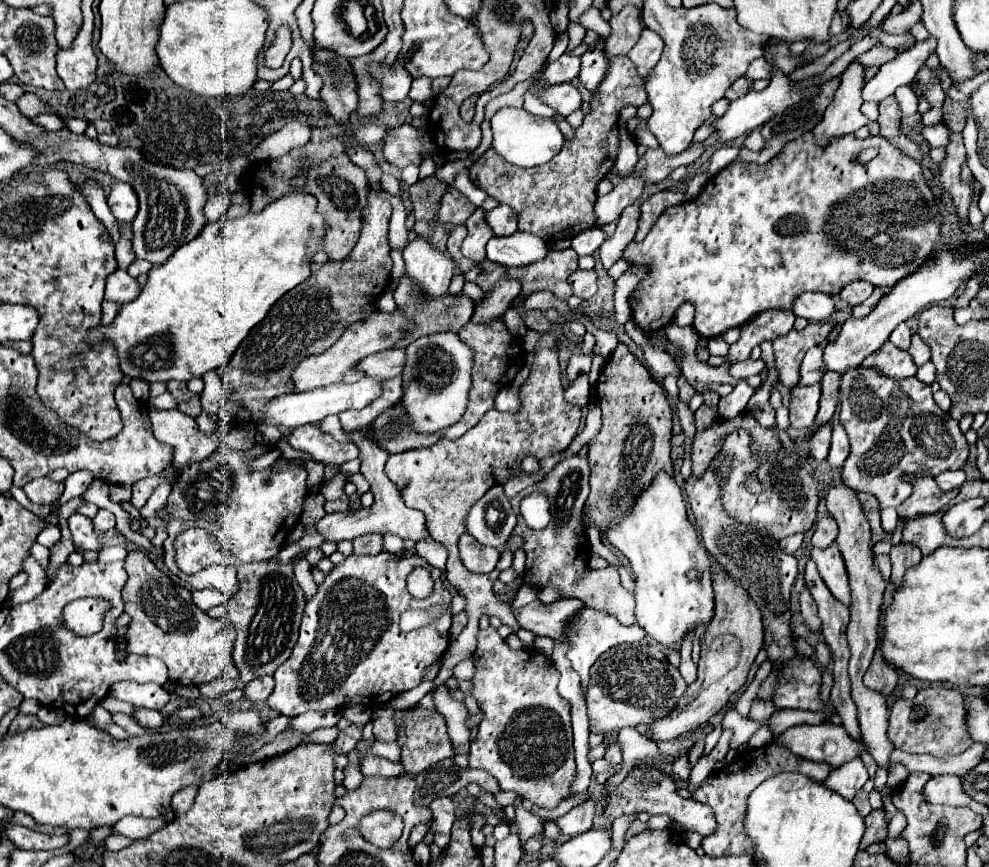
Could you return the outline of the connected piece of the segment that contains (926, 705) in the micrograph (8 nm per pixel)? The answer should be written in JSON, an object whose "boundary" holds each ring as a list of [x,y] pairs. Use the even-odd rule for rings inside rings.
{"boundary":[[[932,686],[920,690],[914,700],[896,700],[890,710],[888,738],[898,750],[906,750],[910,754],[932,754],[940,758],[962,754],[972,744],[966,728],[964,694],[956,688]]]}

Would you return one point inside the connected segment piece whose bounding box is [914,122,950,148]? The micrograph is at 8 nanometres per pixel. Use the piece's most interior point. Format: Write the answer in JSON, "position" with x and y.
{"position":[937,135]}

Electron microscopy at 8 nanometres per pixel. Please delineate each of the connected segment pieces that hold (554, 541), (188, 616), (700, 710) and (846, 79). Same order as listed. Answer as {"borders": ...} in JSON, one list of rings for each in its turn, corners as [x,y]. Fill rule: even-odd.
{"borders":[[[[572,456],[556,464],[556,468],[542,480],[534,485],[524,488],[518,494],[509,499],[514,512],[518,514],[518,524],[514,528],[514,534],[522,536],[524,550],[526,550],[526,572],[524,572],[524,582],[536,588],[546,588],[546,586],[556,586],[562,590],[564,598],[576,596],[580,598],[586,606],[594,606],[598,610],[604,610],[608,614],[614,614],[620,624],[634,624],[634,594],[624,590],[620,584],[618,570],[614,566],[604,568],[604,570],[588,570],[588,554],[590,550],[586,548],[586,530],[582,528],[582,508],[588,498],[588,476],[590,476],[590,466],[588,458],[582,456]],[[546,490],[550,494],[550,504],[552,504],[552,514],[554,520],[544,528],[544,530],[532,530],[526,526],[520,514],[520,500],[528,496],[530,492]]],[[[128,552],[126,560],[126,572],[128,572],[128,582],[124,586],[124,612],[130,614],[130,624],[128,624],[128,634],[126,634],[126,644],[130,654],[146,654],[146,656],[158,656],[166,662],[168,666],[168,678],[174,684],[182,686],[200,686],[204,682],[210,682],[214,678],[238,678],[238,670],[232,662],[232,646],[234,646],[234,628],[218,620],[210,618],[206,612],[198,610],[192,604],[190,592],[182,586],[174,586],[174,582],[160,572],[152,560],[144,552]]],[[[716,572],[712,580],[716,594],[716,614],[706,626],[706,632],[700,640],[702,654],[698,662],[698,680],[686,688],[686,692],[678,700],[678,706],[674,706],[674,710],[670,710],[666,718],[658,718],[658,722],[648,724],[648,732],[654,742],[674,740],[698,730],[700,726],[706,726],[710,718],[728,702],[730,694],[746,682],[748,670],[762,648],[764,630],[758,606],[748,600],[750,596],[746,596],[746,590],[742,590],[742,586],[738,586],[738,582],[734,582],[734,578],[730,578],[728,574]]],[[[852,62],[842,74],[842,86],[836,90],[834,100],[826,108],[822,122],[812,130],[818,146],[828,146],[834,138],[852,134],[862,126],[868,126],[870,134],[878,134],[878,122],[870,122],[860,112],[862,86],[864,66]]]]}

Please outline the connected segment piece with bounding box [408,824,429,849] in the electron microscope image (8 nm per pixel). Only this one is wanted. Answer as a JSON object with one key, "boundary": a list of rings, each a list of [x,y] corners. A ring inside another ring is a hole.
{"boundary":[[[420,824],[415,826],[410,833],[408,844],[410,848],[414,848],[418,843],[420,843],[425,835],[427,834],[429,827],[425,824]]]}

